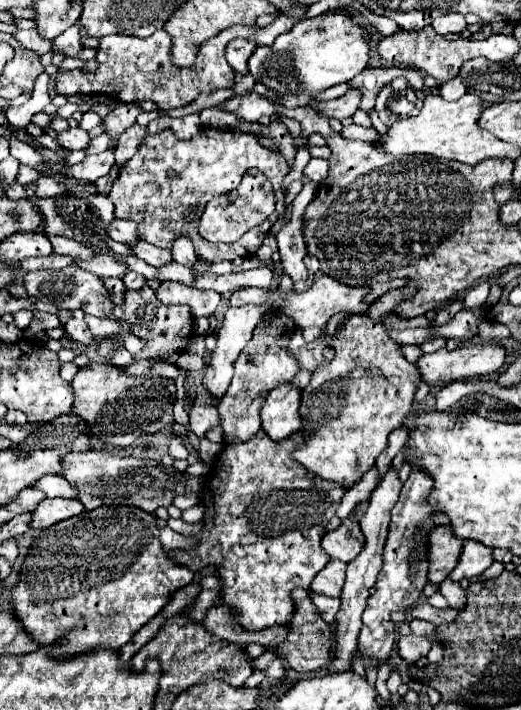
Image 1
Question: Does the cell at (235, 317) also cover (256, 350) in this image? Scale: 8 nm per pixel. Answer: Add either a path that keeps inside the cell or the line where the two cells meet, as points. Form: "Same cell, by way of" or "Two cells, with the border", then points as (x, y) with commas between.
Two cells, with the border (217, 403), (226, 395), (234, 375), (234, 364), (240, 357), (241, 351), (252, 339), (256, 324), (258, 324), (260, 318), (263, 318), (265, 313)

